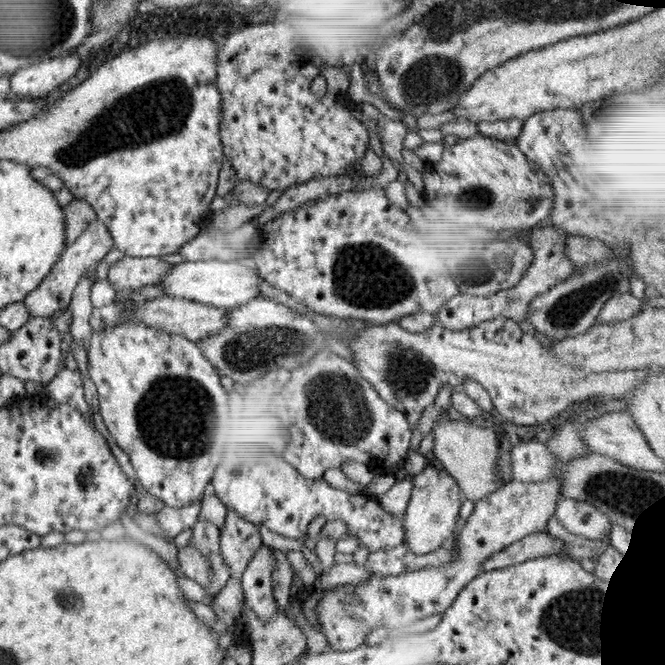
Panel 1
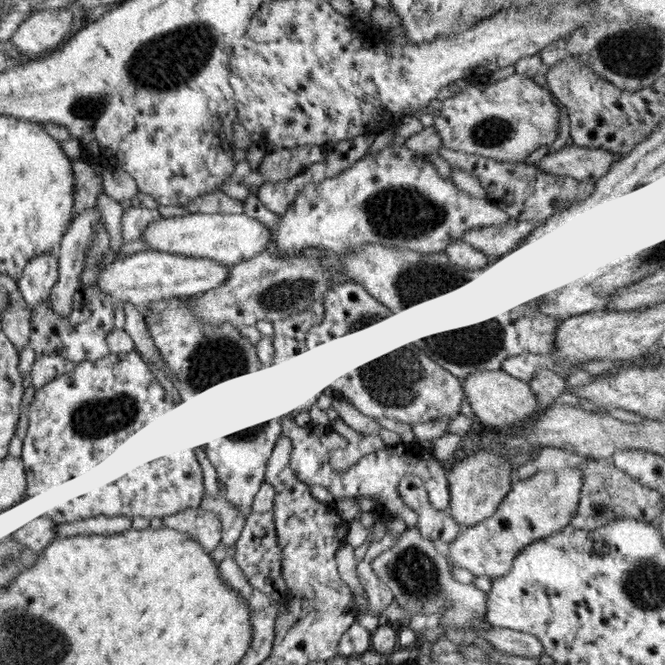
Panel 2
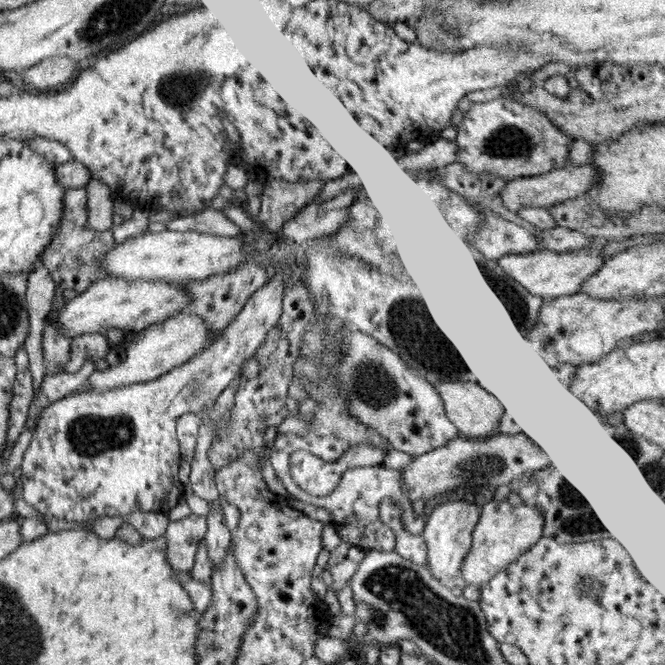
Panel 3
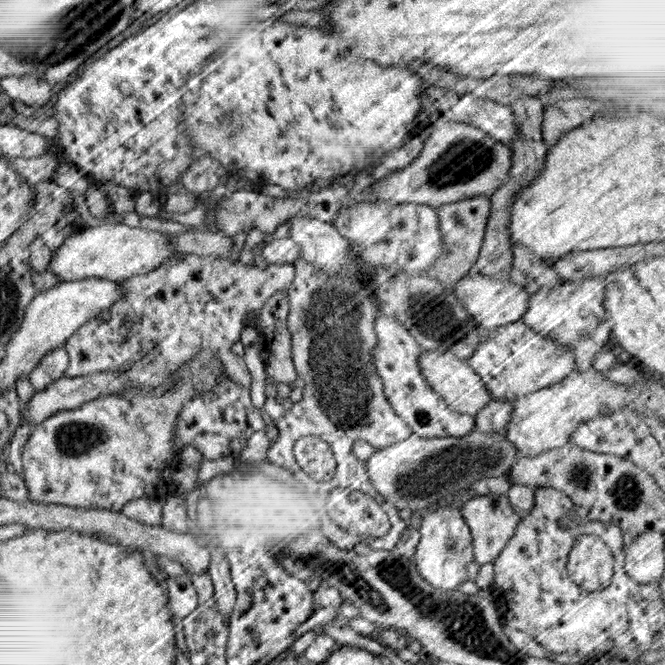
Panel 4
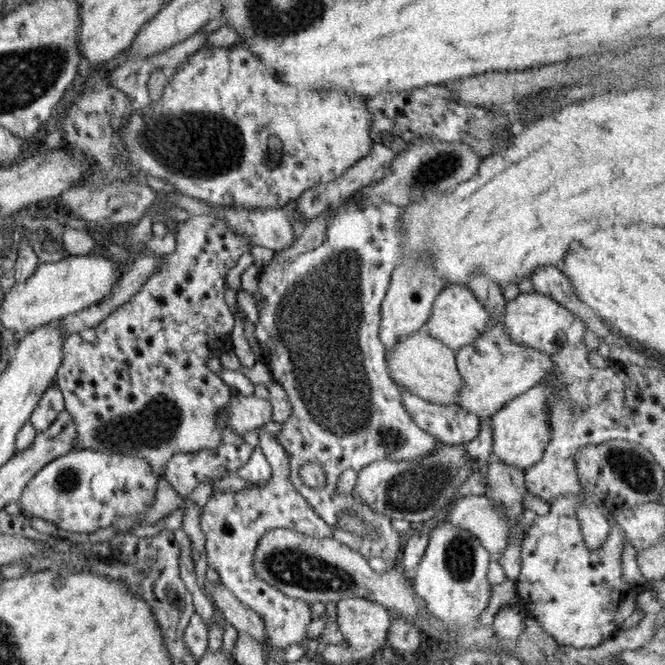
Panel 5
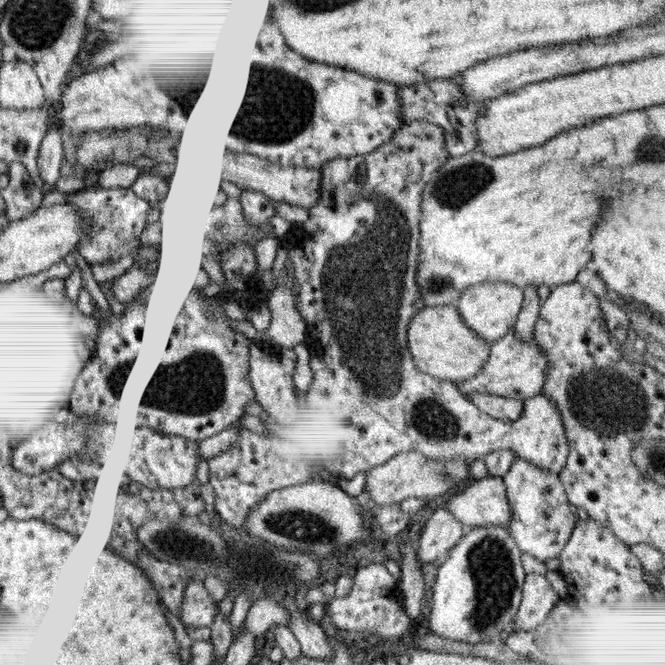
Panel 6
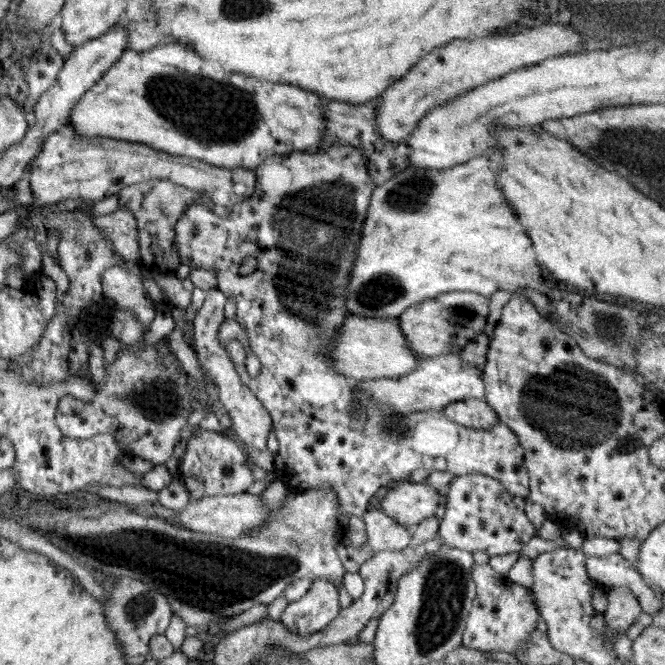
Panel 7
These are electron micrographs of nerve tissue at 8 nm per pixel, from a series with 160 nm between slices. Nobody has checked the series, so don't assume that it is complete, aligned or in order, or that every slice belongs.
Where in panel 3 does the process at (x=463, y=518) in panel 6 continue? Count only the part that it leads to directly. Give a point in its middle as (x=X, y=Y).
(x=503, y=532)

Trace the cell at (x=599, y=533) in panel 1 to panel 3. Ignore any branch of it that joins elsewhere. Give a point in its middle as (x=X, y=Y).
(x=649, y=419)

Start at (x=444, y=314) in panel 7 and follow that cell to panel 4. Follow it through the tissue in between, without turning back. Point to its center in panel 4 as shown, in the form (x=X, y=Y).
(x=492, y=303)

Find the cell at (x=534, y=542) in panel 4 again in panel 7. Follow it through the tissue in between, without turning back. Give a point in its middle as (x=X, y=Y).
(x=563, y=590)

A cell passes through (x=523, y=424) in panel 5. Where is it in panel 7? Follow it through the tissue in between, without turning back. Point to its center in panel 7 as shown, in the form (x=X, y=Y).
(x=304, y=223)

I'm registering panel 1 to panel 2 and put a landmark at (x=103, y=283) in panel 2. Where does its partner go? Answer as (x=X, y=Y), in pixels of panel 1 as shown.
(x=62, y=324)

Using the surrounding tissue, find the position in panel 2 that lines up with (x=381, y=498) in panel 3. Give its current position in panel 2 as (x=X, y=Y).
(x=392, y=481)

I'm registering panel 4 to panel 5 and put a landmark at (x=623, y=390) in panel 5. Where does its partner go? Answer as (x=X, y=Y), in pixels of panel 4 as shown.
(x=622, y=402)

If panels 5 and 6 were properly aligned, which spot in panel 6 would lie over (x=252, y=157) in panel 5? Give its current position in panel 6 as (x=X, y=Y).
(x=314, y=124)

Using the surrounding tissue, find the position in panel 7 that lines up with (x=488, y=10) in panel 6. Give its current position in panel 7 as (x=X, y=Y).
(x=448, y=16)

